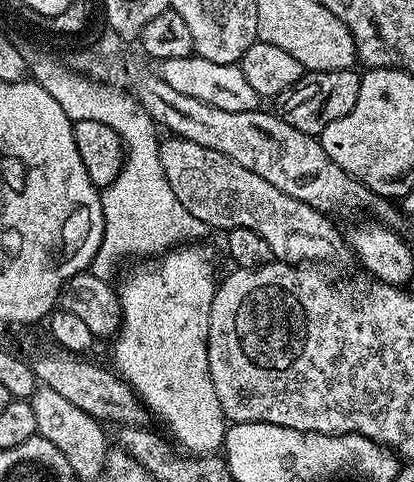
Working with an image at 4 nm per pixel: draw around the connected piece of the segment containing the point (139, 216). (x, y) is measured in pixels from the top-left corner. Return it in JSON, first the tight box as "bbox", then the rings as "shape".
{"bbox":[24,51,209,281],"shape":[[[24,51],[30,79],[45,90],[50,96],[57,98],[61,110],[73,122],[76,120],[92,120],[105,122],[105,126],[113,129],[123,141],[125,159],[119,177],[102,189],[103,198],[103,241],[97,254],[93,271],[97,278],[105,281],[112,279],[115,267],[130,256],[135,258],[158,258],[172,248],[180,247],[188,242],[198,241],[209,232],[201,218],[193,218],[181,202],[177,202],[177,194],[169,186],[169,178],[165,178],[165,170],[161,170],[159,161],[160,137],[155,136],[157,125],[139,101],[130,92],[107,82],[100,82],[43,52]]]}

